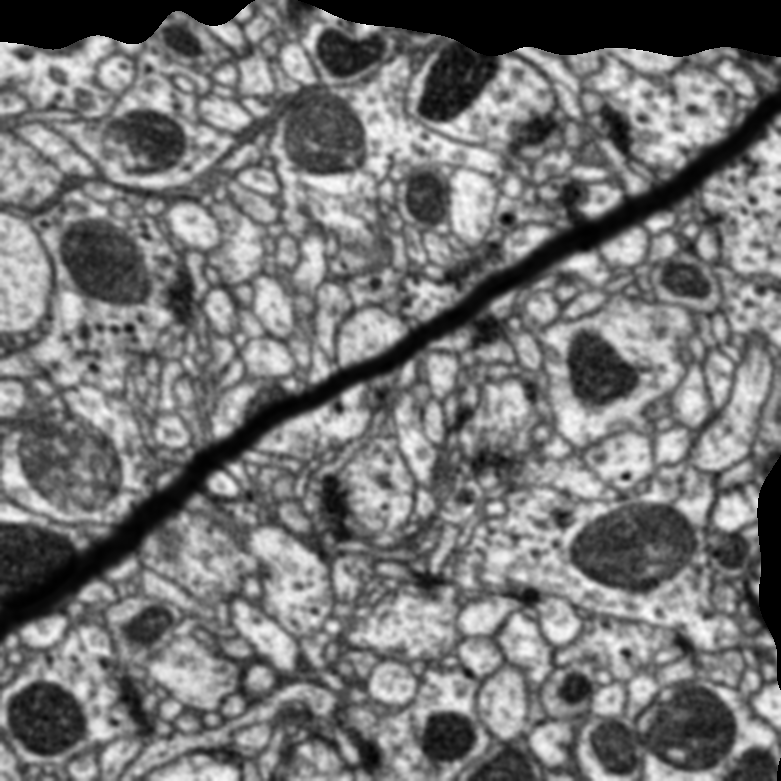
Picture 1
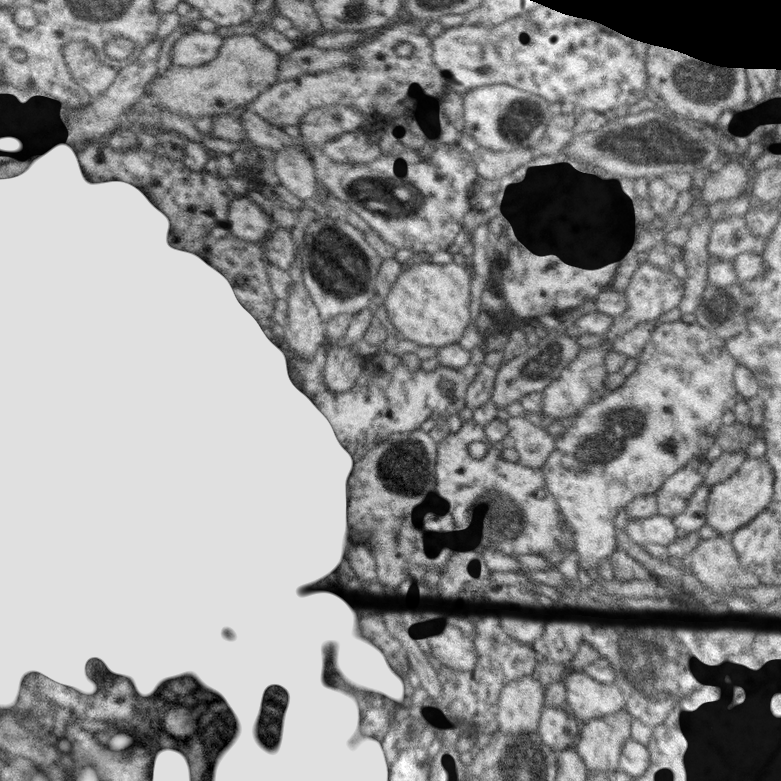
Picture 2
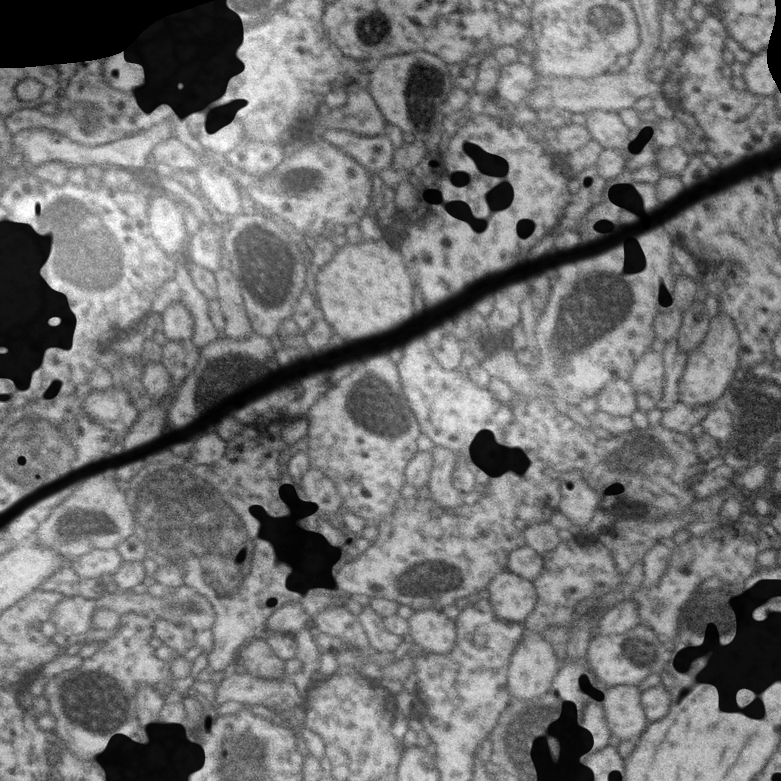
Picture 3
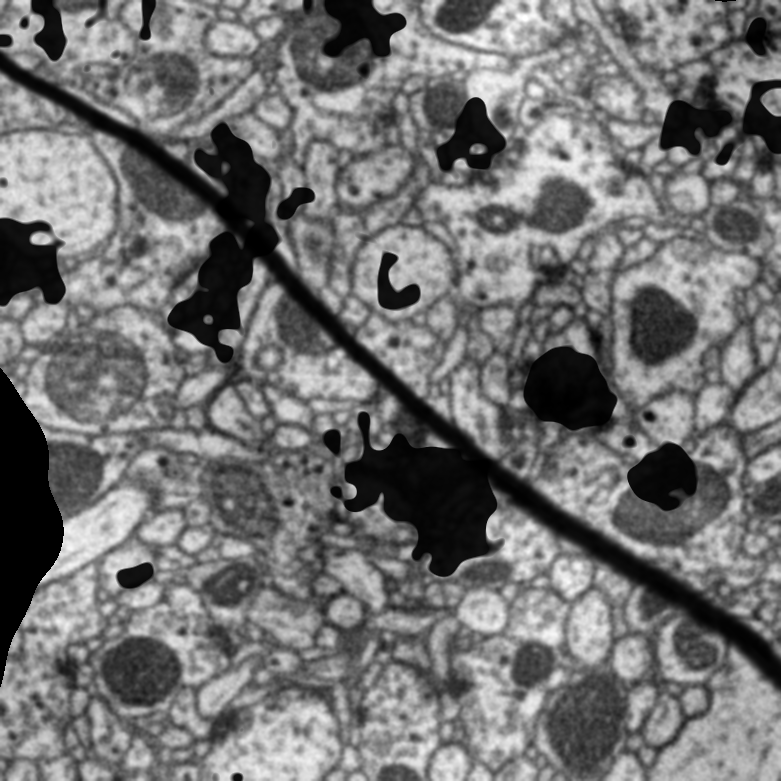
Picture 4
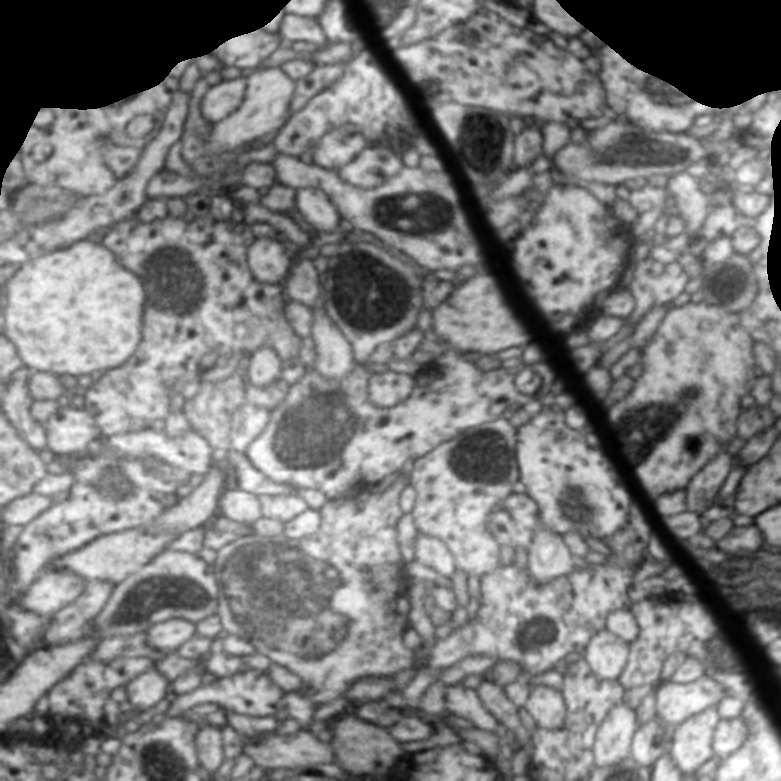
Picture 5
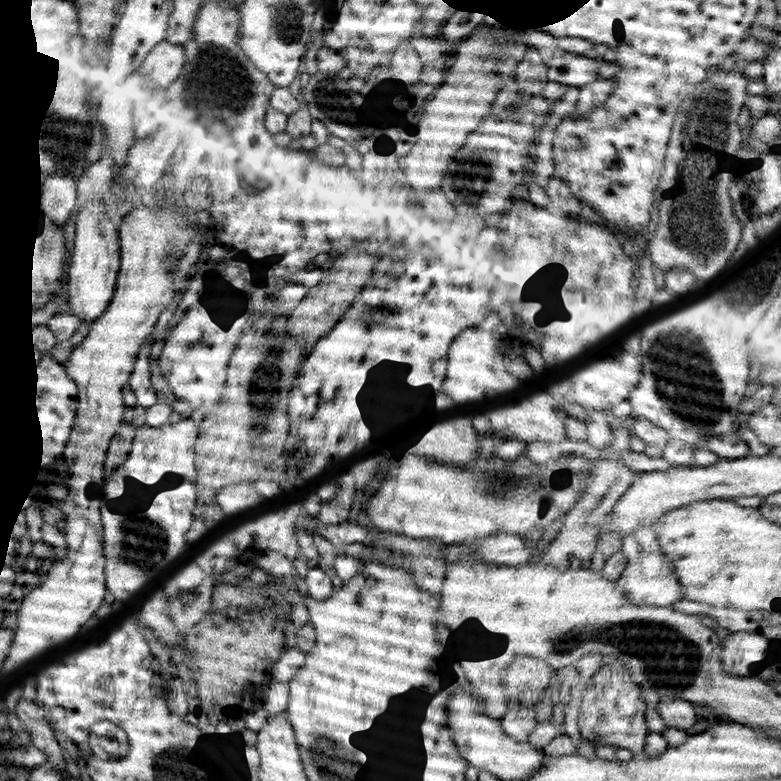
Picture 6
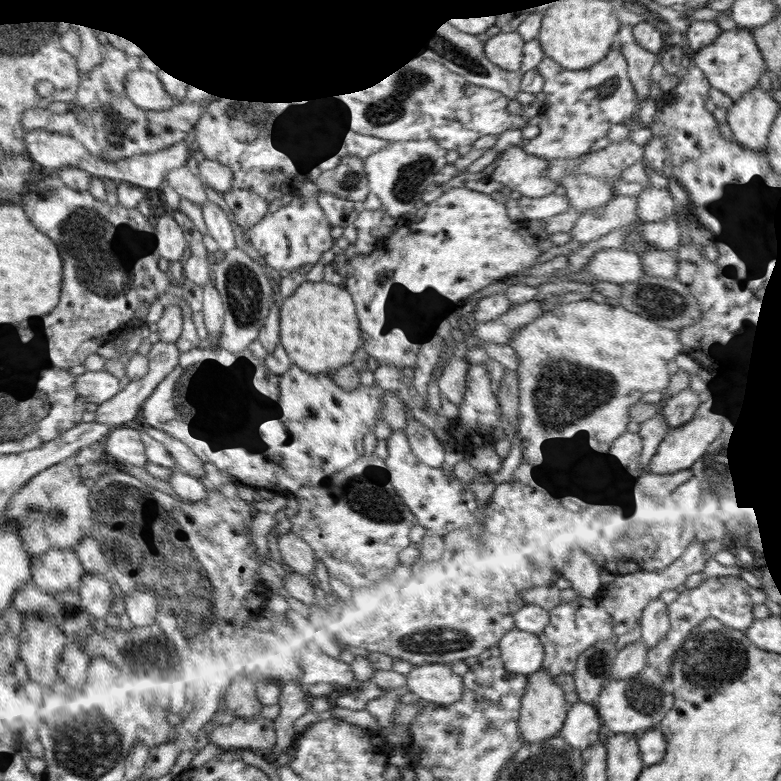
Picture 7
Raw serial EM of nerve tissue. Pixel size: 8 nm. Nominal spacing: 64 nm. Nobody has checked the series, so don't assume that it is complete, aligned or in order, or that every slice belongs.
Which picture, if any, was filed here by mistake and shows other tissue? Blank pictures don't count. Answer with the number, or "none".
6

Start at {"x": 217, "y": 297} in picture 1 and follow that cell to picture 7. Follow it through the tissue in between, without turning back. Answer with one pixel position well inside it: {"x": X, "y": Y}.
{"x": 170, "y": 326}

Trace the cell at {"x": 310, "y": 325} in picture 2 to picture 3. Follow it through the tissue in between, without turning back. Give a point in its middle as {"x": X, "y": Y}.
{"x": 238, "y": 326}

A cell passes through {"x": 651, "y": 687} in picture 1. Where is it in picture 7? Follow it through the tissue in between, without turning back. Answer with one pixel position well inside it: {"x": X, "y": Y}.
{"x": 654, "y": 624}

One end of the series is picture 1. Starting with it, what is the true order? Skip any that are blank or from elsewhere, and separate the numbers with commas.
1, 4, 7, 3, 5, 2

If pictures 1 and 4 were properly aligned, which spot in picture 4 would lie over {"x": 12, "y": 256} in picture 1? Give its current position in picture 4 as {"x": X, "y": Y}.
{"x": 74, "y": 177}

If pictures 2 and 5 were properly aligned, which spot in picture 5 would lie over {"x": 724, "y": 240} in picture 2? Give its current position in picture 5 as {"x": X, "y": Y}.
{"x": 720, "y": 221}

